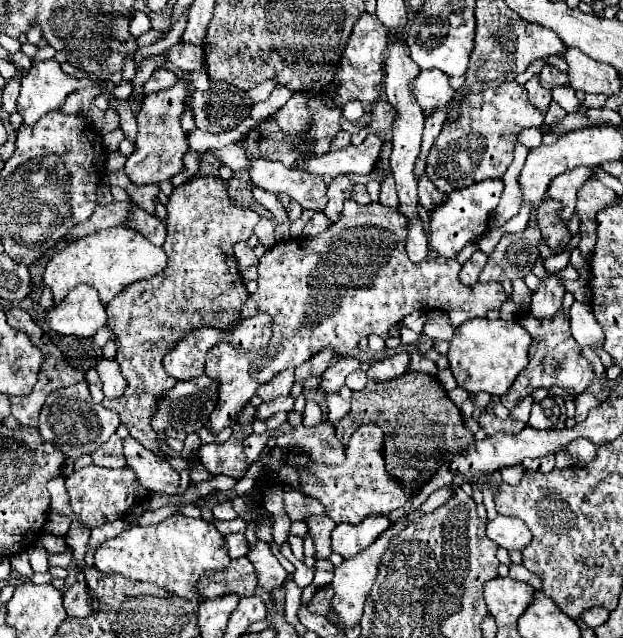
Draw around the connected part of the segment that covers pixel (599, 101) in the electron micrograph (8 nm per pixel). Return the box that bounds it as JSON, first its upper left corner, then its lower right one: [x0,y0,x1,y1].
[577,92,607,108]

